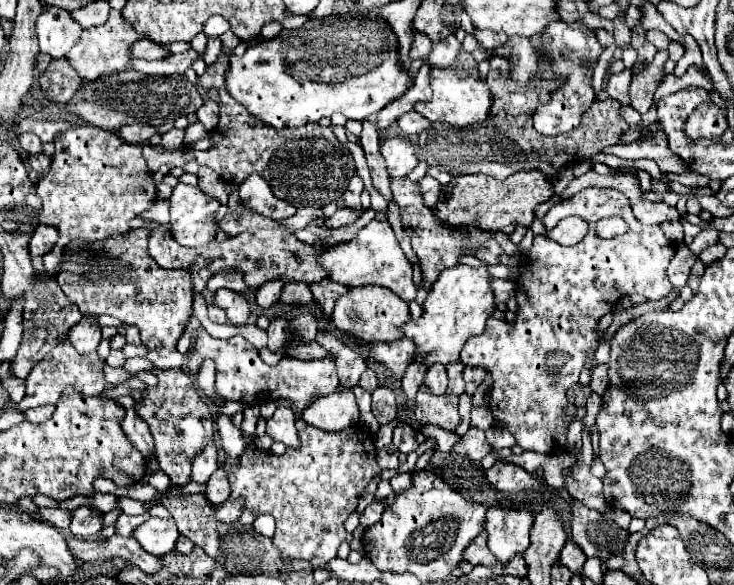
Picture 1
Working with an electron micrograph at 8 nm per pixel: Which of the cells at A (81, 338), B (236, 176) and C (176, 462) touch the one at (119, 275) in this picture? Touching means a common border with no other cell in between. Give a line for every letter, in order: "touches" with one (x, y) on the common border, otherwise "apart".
A: touches (90, 315)
B: apart
C: touches (170, 368)

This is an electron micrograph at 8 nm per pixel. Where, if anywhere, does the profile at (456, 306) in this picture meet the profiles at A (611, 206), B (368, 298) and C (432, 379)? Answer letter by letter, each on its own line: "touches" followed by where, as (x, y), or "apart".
A: touches (472, 336)
B: touches (401, 329)
C: touches (436, 364)

